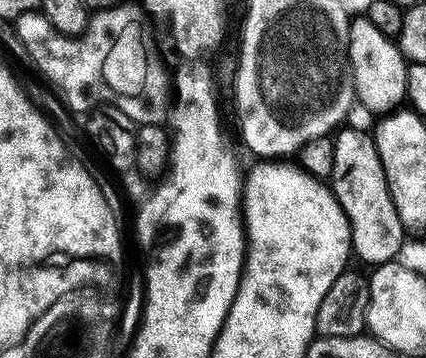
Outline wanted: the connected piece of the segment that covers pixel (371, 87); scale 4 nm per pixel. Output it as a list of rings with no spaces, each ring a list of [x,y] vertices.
[[[355,16],[351,19],[347,60],[351,63],[351,79],[360,107],[363,105],[365,109],[372,110],[375,116],[382,116],[404,105],[407,97],[405,72],[409,63],[399,51],[398,41],[385,36],[385,32],[379,31],[373,20],[366,16]]]

